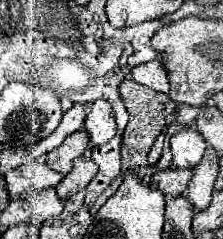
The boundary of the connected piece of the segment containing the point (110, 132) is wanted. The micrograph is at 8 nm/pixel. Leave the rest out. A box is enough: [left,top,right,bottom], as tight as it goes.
[85,99,117,145]

